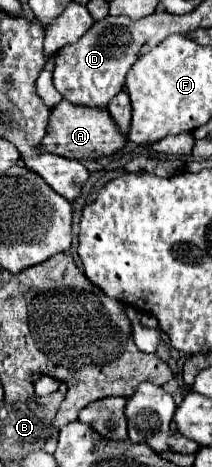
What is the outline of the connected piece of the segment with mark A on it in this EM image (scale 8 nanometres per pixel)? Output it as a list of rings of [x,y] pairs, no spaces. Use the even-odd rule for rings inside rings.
[[[63,99],[57,107],[51,109],[49,115],[49,125],[47,125],[47,135],[41,141],[39,151],[55,153],[65,159],[99,159],[99,157],[109,157],[123,149],[127,143],[127,137],[121,135],[119,127],[113,123],[113,117],[107,113],[107,109],[83,107],[83,105],[73,105],[67,99]]]

